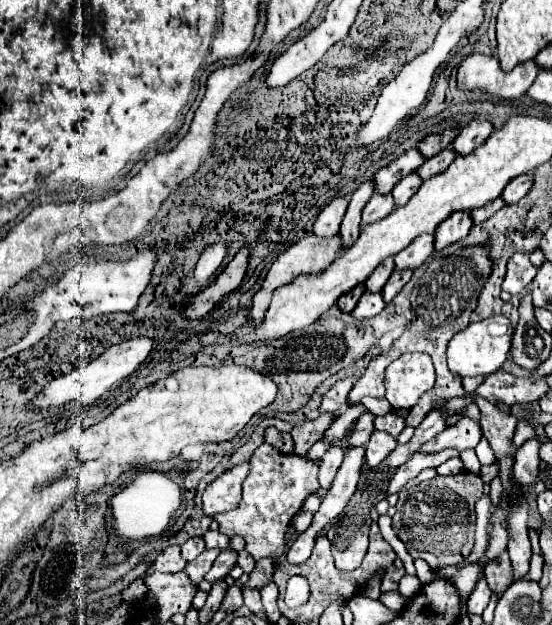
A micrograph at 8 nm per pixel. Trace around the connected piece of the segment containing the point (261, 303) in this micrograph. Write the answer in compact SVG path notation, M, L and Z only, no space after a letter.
M308 235L308 237L298 239L294 245L290 245L284 253L278 255L278 259L274 261L272 269L268 271L268 275L266 275L266 279L264 279L264 283L262 283L262 289L254 295L254 307L252 307L250 315L248 315L248 321L252 321L252 323L262 321L262 317L264 317L268 305L270 305L272 293L274 293L278 287L288 285L288 283L290 283L294 277L298 277L300 273L320 273L320 269L326 269L326 267L332 263L332 259L338 257L340 251L342 251L340 235L336 235L336 237L332 237L332 239L320 239L320 237L316 237L316 235Z

